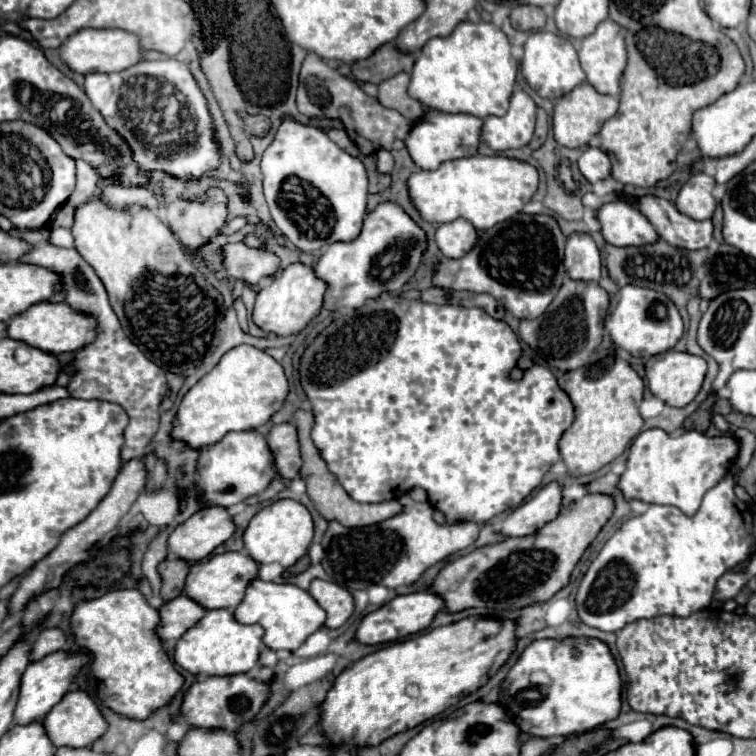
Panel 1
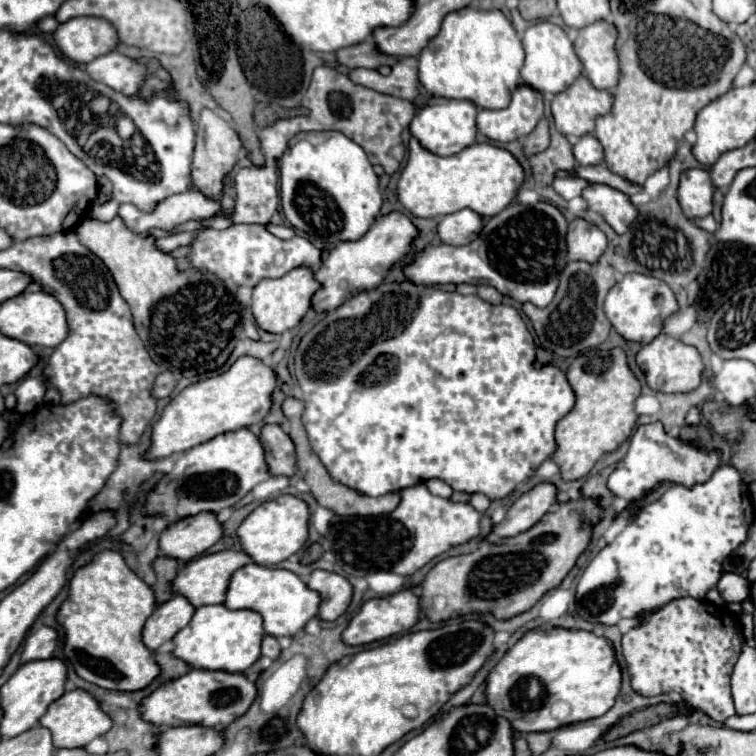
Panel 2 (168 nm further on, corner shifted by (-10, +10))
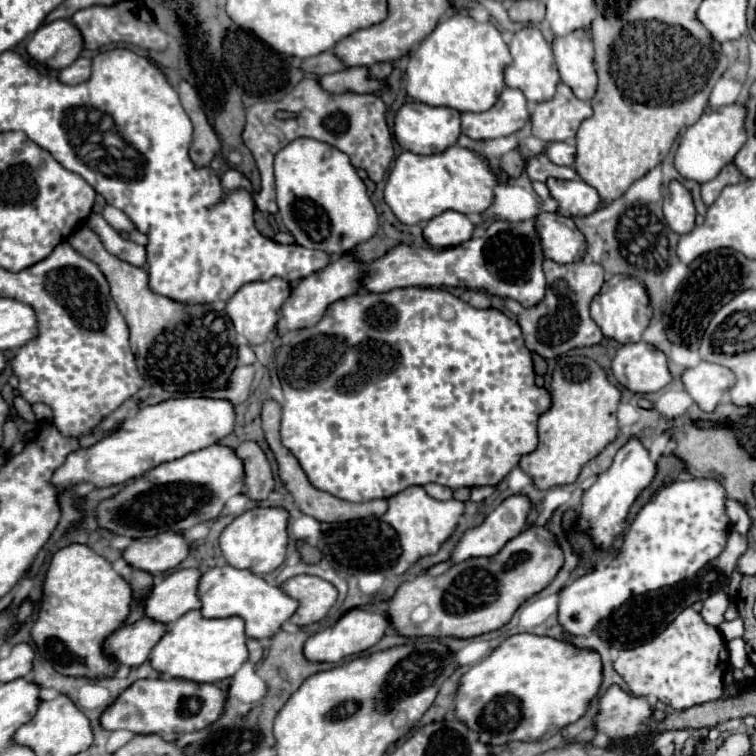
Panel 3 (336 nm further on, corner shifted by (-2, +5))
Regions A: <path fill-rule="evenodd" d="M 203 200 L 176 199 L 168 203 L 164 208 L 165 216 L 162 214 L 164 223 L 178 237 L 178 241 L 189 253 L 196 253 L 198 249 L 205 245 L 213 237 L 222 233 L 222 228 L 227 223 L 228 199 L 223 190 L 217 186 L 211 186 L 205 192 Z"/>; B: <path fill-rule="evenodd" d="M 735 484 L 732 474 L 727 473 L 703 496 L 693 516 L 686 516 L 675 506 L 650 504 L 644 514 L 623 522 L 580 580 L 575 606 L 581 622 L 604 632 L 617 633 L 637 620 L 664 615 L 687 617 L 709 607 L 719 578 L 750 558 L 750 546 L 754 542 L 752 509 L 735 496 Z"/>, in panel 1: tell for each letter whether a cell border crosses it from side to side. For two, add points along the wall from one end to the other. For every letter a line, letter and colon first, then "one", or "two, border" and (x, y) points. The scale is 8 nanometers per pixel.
A: one
B: one

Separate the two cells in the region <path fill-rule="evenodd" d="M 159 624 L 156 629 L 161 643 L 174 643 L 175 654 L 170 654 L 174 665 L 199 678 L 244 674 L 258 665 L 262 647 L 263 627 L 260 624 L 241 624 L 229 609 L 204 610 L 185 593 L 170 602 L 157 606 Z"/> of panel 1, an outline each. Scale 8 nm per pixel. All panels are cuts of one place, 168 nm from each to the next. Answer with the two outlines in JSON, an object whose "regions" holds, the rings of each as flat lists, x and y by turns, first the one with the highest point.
{"regions":[[[185,593,177,596,170,602,157,606,159,612,159,624,156,629,157,637,161,643,168,644,167,640,175,643,185,634,189,627,199,622,205,615,204,608,197,602,193,602]],[[229,609,205,611,203,618,176,641,175,654,170,654,174,665,199,678,244,674,258,665,262,647,263,627,260,624,241,624]]]}

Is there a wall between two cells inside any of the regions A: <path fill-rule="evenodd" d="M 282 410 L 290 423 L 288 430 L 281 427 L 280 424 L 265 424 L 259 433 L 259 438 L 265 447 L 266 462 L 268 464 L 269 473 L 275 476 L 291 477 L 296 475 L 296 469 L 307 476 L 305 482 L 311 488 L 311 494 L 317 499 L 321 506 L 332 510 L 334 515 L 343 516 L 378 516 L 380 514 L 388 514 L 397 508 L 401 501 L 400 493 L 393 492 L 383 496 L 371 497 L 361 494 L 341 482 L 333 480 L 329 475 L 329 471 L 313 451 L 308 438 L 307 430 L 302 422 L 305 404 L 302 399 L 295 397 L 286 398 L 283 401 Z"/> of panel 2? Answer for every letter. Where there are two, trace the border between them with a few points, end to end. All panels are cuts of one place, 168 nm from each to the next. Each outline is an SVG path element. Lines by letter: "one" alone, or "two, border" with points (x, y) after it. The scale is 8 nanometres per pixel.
A: two, border (287, 430), (288, 436), (294, 445), (297, 467)

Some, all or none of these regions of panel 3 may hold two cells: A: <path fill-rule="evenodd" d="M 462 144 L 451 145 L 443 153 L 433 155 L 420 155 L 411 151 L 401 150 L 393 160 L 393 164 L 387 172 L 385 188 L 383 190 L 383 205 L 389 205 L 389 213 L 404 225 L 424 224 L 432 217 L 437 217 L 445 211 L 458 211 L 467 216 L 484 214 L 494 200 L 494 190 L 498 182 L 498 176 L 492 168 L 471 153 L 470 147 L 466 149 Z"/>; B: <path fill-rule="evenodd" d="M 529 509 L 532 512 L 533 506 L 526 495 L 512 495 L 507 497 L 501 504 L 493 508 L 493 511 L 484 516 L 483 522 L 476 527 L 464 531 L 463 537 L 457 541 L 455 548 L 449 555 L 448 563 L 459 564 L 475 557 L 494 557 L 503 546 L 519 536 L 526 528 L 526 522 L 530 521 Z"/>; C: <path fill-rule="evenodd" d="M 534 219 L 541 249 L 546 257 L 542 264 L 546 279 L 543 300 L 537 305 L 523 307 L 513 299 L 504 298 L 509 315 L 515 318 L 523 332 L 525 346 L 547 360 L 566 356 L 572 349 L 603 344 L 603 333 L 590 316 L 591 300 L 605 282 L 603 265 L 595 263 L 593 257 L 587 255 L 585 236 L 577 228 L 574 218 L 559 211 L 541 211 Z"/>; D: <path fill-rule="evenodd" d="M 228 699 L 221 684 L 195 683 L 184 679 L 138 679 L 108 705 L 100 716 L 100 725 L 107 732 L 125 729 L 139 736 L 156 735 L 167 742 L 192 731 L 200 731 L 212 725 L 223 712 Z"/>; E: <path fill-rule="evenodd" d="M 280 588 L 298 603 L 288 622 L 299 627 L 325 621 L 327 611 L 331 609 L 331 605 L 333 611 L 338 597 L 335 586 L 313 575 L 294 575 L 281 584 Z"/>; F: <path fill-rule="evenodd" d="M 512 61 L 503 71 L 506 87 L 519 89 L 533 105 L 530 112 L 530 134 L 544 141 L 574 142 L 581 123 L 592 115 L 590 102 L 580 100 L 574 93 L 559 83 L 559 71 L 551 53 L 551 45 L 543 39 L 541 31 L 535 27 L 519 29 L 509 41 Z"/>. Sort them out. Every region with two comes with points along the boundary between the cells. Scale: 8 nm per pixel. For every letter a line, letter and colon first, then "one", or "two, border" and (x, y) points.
A: one
B: one
C: two, border (585, 252), (579, 260), (567, 263), (560, 263), (551, 258), (546, 258)
D: one
E: one
F: two, border (558, 82), (552, 96), (548, 100), (543, 100), (533, 105)

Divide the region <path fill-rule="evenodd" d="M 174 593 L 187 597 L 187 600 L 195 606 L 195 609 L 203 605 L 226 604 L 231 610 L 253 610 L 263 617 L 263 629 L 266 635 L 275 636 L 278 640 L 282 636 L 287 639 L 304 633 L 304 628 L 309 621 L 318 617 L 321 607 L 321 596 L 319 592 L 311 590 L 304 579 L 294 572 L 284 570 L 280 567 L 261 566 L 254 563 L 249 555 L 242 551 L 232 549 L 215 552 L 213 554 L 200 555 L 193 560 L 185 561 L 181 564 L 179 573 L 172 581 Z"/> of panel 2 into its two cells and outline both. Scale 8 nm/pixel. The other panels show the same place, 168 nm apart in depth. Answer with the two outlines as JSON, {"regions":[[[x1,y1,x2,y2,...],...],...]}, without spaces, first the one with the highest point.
{"regions":[[[227,549,222,552,205,554,205,556,200,555,193,560,188,560,181,564,179,573,175,577,175,580,172,581,172,588,174,593,186,596,187,600,195,606,195,609,203,605,223,604,233,574,239,568,252,563,254,563,254,560,244,550]],[[252,563,239,568,227,590,224,604,231,610,253,610,263,617,263,629,266,635,275,636,278,640,282,636,287,639,304,633,309,621,318,617,321,607,319,592,311,590,304,579,294,572,280,567,261,566]]]}

